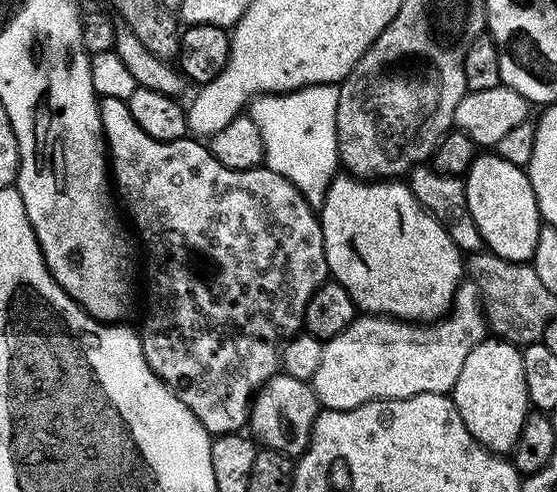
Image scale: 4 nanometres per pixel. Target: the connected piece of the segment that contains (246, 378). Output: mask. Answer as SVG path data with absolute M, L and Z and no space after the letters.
M100 96L99 102L106 151L110 157L110 176L122 204L124 199L125 206L132 211L132 220L140 231L140 240L144 243L145 254L148 255L148 313L144 316L144 325L139 325L138 328L142 354L150 370L154 370L157 378L192 411L194 418L198 418L198 422L202 422L204 429L213 437L224 436L228 432L240 432L248 423L252 397L269 378L277 375L285 343L304 328L306 306L314 290L318 290L329 279L326 246L317 209L310 207L304 195L290 181L282 178L282 174L267 166L250 170L230 170L230 166L222 166L222 162L214 158L207 143L199 139L158 142L158 138L150 138L150 134L146 134L142 126L134 122L127 100L117 96Z

